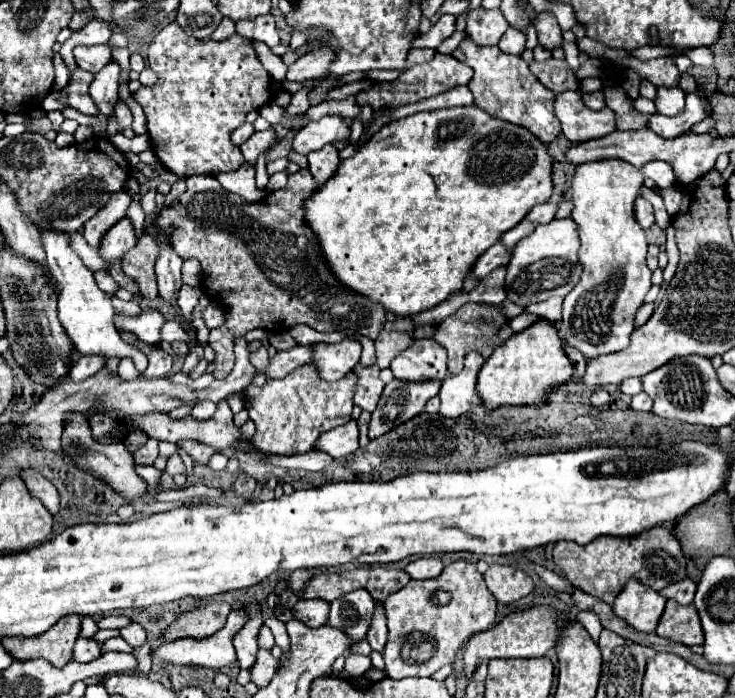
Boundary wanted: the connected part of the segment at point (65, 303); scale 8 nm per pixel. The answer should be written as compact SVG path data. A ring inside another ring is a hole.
M41 232L43 246L47 252L47 264L51 268L51 274L55 278L57 286L57 306L59 306L59 320L73 344L73 348L85 356L85 354L97 354L105 360L109 358L129 357L133 360L135 367L143 372L148 366L145 354L129 344L123 342L119 330L113 326L113 306L109 302L109 294L101 292L95 284L93 272L85 268L81 258L69 248L69 234L55 234L55 232Z

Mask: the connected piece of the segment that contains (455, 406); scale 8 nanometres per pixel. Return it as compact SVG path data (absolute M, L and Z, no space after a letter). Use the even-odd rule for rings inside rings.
M469 352L465 356L465 366L457 376L449 376L443 380L439 398L441 398L441 414L447 418L457 418L459 414L471 410L471 406L481 404L481 396L477 392L477 374L483 366L483 356L479 352Z

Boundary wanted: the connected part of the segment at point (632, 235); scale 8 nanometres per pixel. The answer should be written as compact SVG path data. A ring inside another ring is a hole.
M595 160L579 164L573 176L573 214L571 218L577 224L577 234L581 240L579 264L583 268L577 286L563 300L563 318L561 318L561 336L563 340L577 348L585 358L597 358L603 354L619 352L629 346L629 334L635 328L635 312L645 300L645 294L651 288L651 270L645 262L647 238L643 228L635 222L633 202L639 196L639 186L645 178L657 176L659 188L671 188L675 184L675 172L667 162L647 162L643 168L635 168L623 160Z

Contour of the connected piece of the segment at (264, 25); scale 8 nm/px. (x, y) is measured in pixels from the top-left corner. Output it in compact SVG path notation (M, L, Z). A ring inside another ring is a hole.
M263 14L257 16L255 20L255 40L265 42L269 48L279 44L279 34L277 34L277 26L275 26L275 18L271 14Z

